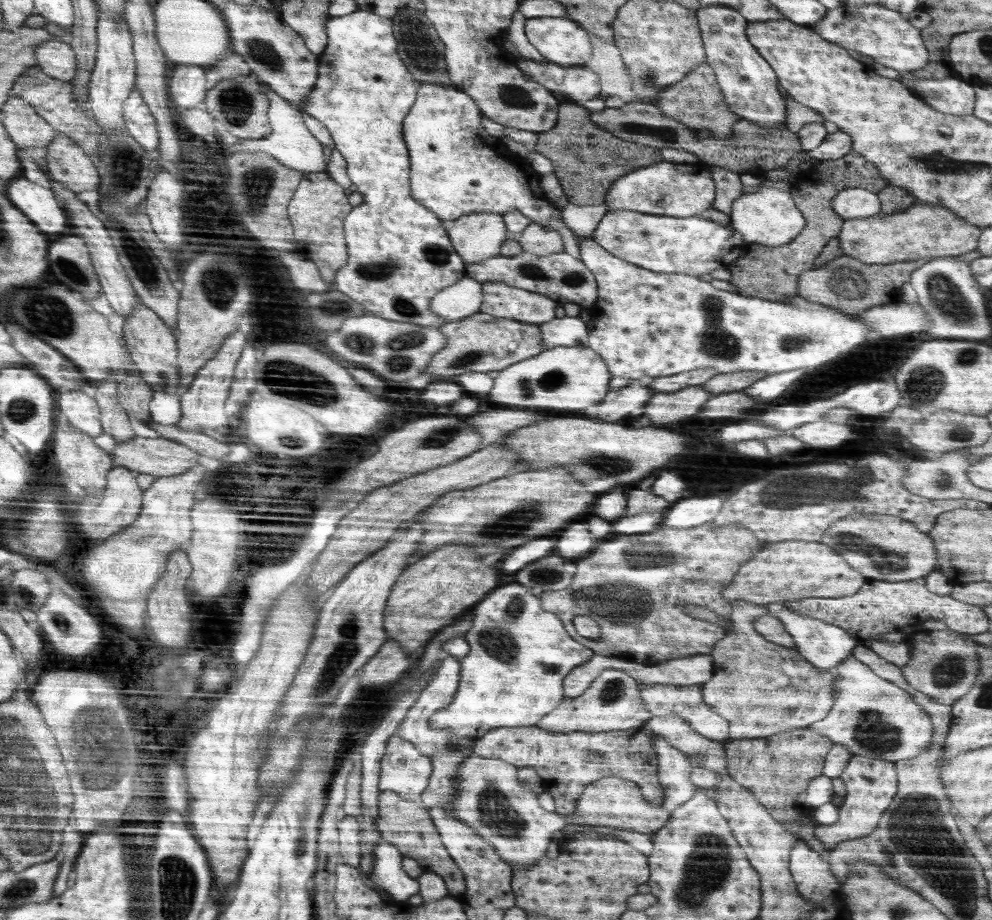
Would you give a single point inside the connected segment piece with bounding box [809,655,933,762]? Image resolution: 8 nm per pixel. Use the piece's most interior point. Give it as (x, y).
(871, 717)

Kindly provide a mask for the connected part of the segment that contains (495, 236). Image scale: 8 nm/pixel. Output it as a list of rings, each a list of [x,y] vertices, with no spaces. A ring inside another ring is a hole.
[[[474,212],[466,214],[452,222],[452,228],[447,233],[454,250],[468,264],[478,264],[499,254],[502,243],[509,237],[503,216],[498,213]]]

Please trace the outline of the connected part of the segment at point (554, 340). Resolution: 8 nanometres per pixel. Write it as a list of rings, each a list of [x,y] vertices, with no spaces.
[[[554,317],[553,321],[540,325],[543,340],[543,351],[559,346],[588,347],[589,328],[577,317]]]

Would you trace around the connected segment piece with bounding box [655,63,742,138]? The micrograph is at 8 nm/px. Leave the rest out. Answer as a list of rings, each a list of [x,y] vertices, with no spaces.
[[[706,63],[698,65],[682,80],[662,89],[661,94],[655,100],[655,105],[664,116],[673,118],[690,130],[696,130],[710,138],[728,138],[733,133],[733,124],[742,120],[737,114],[727,109],[728,105],[714,70]]]

